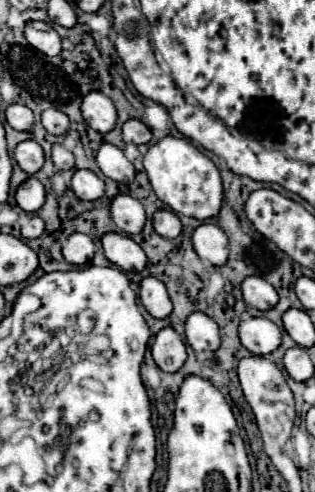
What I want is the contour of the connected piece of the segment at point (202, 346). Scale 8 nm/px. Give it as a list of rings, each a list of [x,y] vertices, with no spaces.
[[[192,312],[186,318],[186,340],[196,352],[214,352],[220,346],[218,324],[204,312]]]

